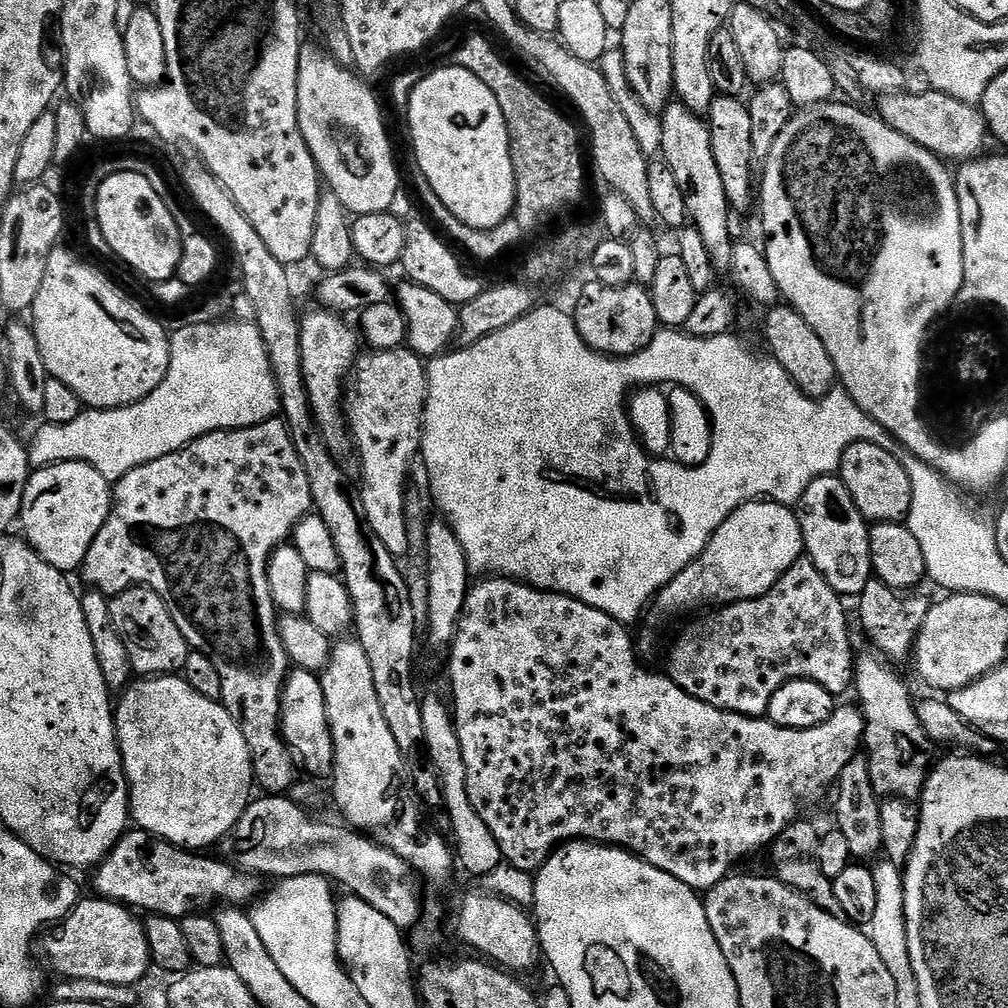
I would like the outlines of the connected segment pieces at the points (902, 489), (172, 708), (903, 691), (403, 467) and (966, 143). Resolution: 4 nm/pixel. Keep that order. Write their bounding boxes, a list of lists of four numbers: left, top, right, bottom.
[[838,440,912,524],[114,674,254,850],[854,655,930,802],[342,347,428,558],[879,91,990,162]]

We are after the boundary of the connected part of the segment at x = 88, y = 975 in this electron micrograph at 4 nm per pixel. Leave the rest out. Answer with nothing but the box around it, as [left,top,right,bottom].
[43,899,153,985]

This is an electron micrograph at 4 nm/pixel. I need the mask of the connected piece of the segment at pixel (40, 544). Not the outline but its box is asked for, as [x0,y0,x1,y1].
[18,460,112,574]

